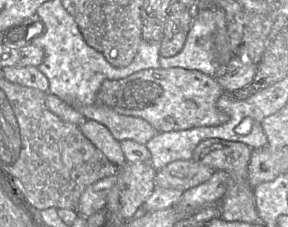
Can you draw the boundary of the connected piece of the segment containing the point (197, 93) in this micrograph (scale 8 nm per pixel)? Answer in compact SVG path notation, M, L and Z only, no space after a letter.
M179 67L144 69L119 80L104 80L97 92L96 103L122 115L143 118L157 132L170 132L228 122L229 115L217 107L223 93L215 77L197 70Z

